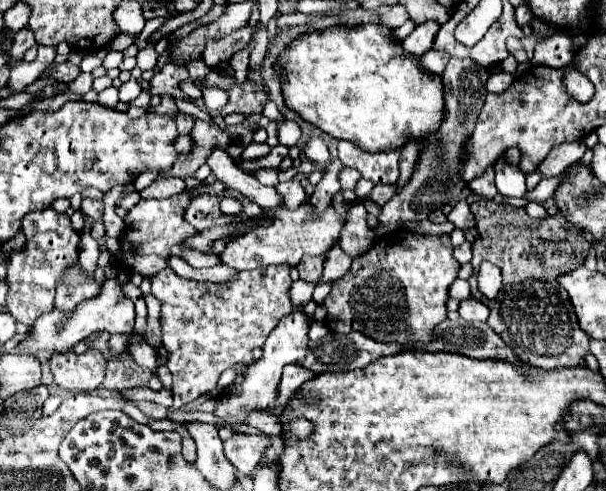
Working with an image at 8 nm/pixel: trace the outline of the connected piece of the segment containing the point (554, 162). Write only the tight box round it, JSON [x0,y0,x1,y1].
[537,140,587,178]

